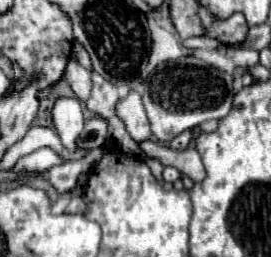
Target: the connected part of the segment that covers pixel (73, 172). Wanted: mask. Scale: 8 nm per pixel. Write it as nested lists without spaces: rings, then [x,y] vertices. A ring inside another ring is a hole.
[[[104,147],[92,150],[84,158],[75,161],[66,161],[61,166],[53,166],[49,170],[49,180],[51,184],[57,188],[59,194],[69,194],[77,180],[79,180],[79,174],[89,173],[91,168],[99,163],[104,153]]]

